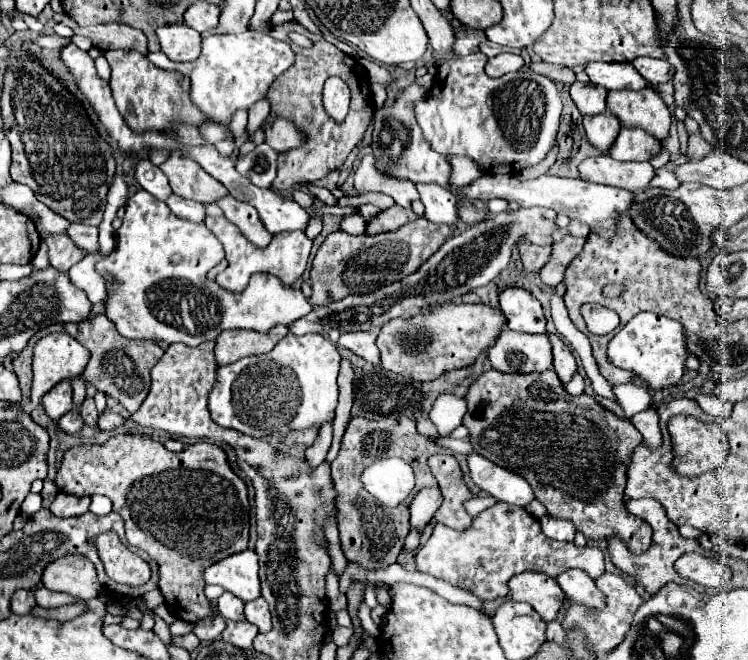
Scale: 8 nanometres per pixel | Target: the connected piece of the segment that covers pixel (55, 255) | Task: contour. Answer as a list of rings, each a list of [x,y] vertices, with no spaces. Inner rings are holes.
[[[66,235],[44,237],[44,241],[48,245],[50,265],[60,273],[68,273],[72,265],[84,259],[84,251],[80,251],[80,247],[76,247],[76,243],[72,243],[72,239],[68,239]]]

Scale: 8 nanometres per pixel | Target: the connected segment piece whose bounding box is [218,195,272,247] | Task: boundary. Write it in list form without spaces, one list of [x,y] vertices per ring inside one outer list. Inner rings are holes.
[[[224,197],[218,201],[218,207],[224,211],[226,219],[232,221],[244,235],[246,239],[256,245],[256,247],[266,247],[272,239],[272,233],[266,231],[264,223],[260,223],[258,211],[242,201],[236,201],[234,197]]]

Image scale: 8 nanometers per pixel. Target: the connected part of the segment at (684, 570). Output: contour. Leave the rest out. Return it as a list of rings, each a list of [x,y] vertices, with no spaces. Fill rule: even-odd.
[[[688,553],[682,555],[676,561],[676,571],[702,585],[702,587],[726,587],[732,579],[732,569],[722,565],[720,561],[712,559],[712,557],[704,557],[700,553]]]

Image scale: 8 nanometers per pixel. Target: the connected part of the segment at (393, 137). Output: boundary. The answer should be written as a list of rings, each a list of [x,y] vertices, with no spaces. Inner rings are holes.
[[[410,85],[404,91],[400,91],[394,99],[392,105],[376,109],[374,111],[374,133],[372,133],[372,149],[374,149],[374,157],[376,157],[376,167],[396,179],[408,179],[412,183],[440,183],[440,187],[444,189],[452,189],[450,183],[450,175],[452,175],[452,167],[450,161],[432,151],[432,147],[428,147],[428,141],[424,139],[414,111],[412,111],[412,103],[416,99],[426,97],[426,91],[418,85]]]

